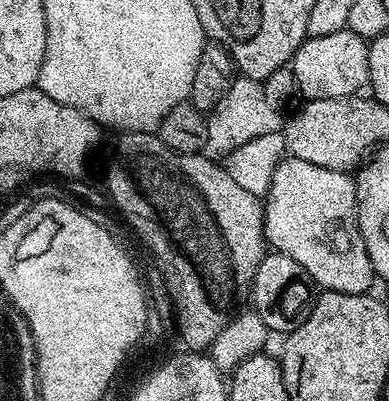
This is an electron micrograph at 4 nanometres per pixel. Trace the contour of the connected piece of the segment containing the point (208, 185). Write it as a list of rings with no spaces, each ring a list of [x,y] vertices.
[[[202,152],[187,154],[184,165],[188,174],[193,174],[200,186],[204,186],[204,193],[208,194],[209,202],[212,202],[221,226],[224,226],[224,233],[228,234],[228,242],[232,242],[232,253],[236,254],[236,274],[240,274],[240,282],[244,282],[244,290],[240,292],[240,296],[247,301],[251,297],[254,276],[268,253],[263,199],[247,192],[246,188],[239,187],[231,179],[225,165],[210,159]]]

